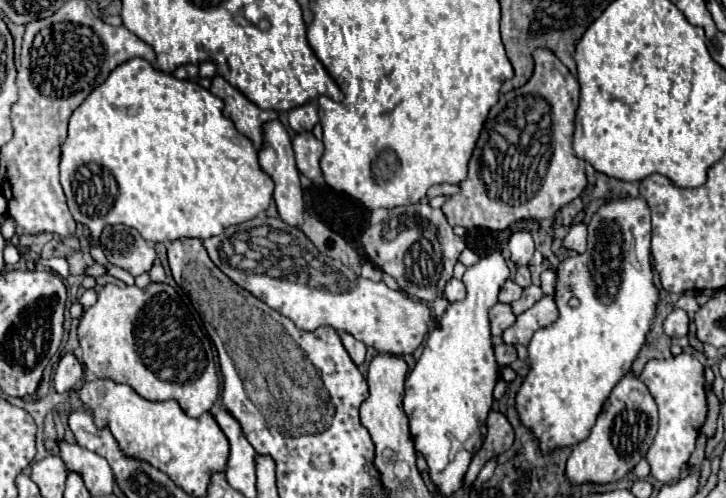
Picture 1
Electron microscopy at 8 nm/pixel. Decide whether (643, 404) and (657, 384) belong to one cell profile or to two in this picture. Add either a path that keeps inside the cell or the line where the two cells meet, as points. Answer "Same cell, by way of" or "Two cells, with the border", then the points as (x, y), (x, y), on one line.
Two cells, with the border (638, 378), (648, 387), (658, 409), (658, 429), (652, 445), (648, 448), (648, 452), (646, 452), (645, 459)

